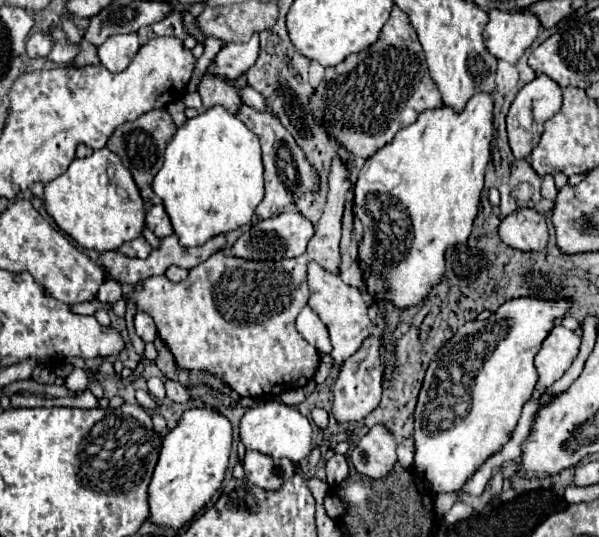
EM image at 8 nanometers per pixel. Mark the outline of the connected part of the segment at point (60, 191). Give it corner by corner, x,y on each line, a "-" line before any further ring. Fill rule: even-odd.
108,148
96,150
88,158
76,158
68,170
44,186
44,202
48,214
70,238
80,246
96,252
118,250
120,244
134,240
144,228
144,204
120,158
-
110,168
114,168
110,172

